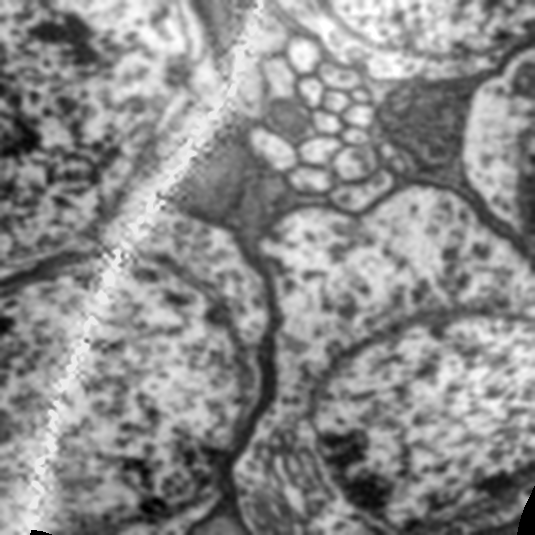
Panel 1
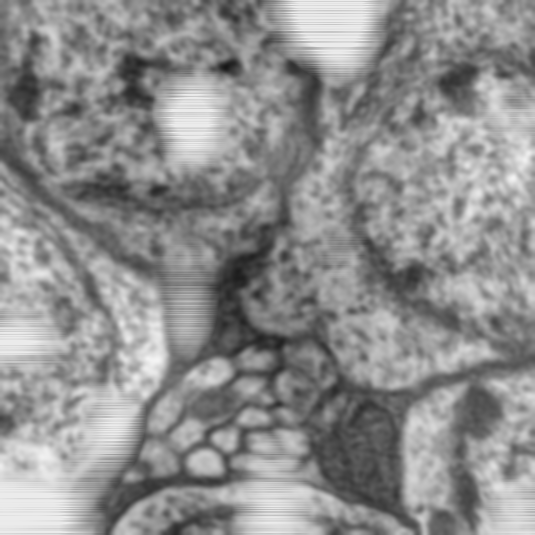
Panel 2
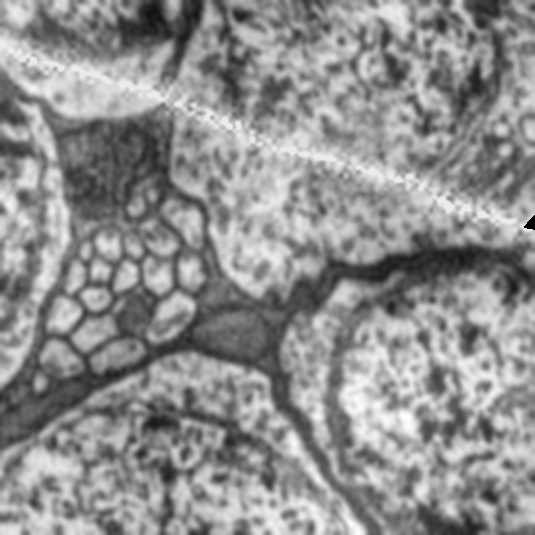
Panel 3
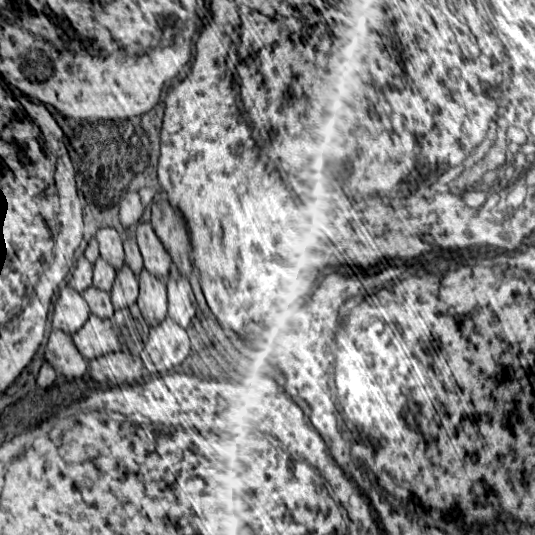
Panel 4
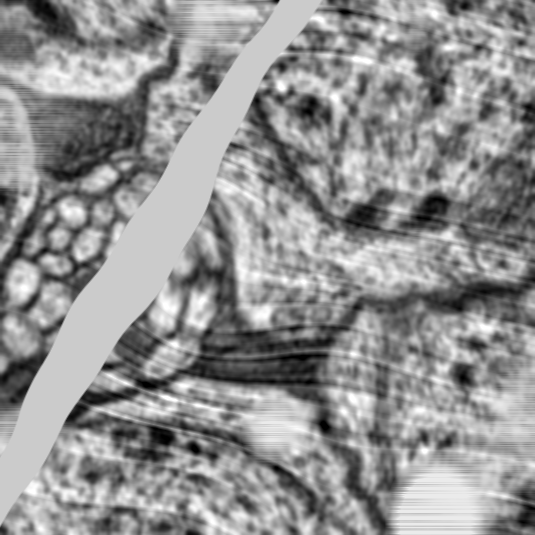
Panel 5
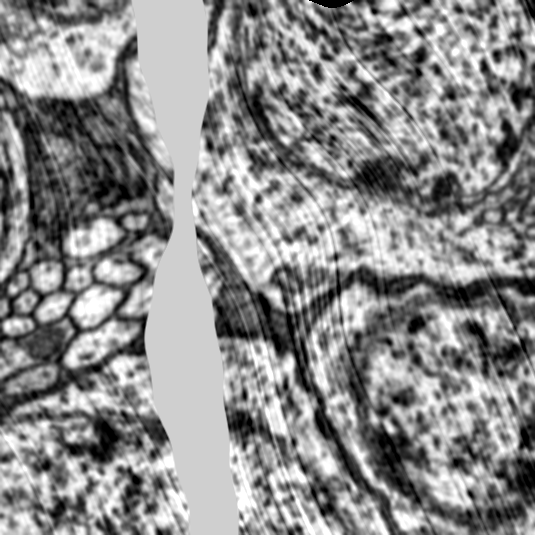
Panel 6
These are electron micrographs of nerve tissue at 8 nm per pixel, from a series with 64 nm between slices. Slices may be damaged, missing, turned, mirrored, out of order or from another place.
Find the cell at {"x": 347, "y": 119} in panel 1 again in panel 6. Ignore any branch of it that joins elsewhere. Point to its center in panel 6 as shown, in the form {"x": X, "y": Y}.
{"x": 48, "y": 275}

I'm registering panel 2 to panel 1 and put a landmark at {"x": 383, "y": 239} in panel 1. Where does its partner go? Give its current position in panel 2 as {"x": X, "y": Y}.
{"x": 342, "y": 320}

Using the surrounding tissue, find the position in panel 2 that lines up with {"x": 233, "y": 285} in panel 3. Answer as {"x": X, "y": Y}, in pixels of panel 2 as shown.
{"x": 242, "y": 322}

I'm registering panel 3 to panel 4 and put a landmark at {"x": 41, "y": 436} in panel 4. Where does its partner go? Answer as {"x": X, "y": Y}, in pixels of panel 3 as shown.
{"x": 35, "y": 440}

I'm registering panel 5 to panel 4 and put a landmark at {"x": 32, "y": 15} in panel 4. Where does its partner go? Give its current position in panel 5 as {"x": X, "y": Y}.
{"x": 11, "y": 2}

